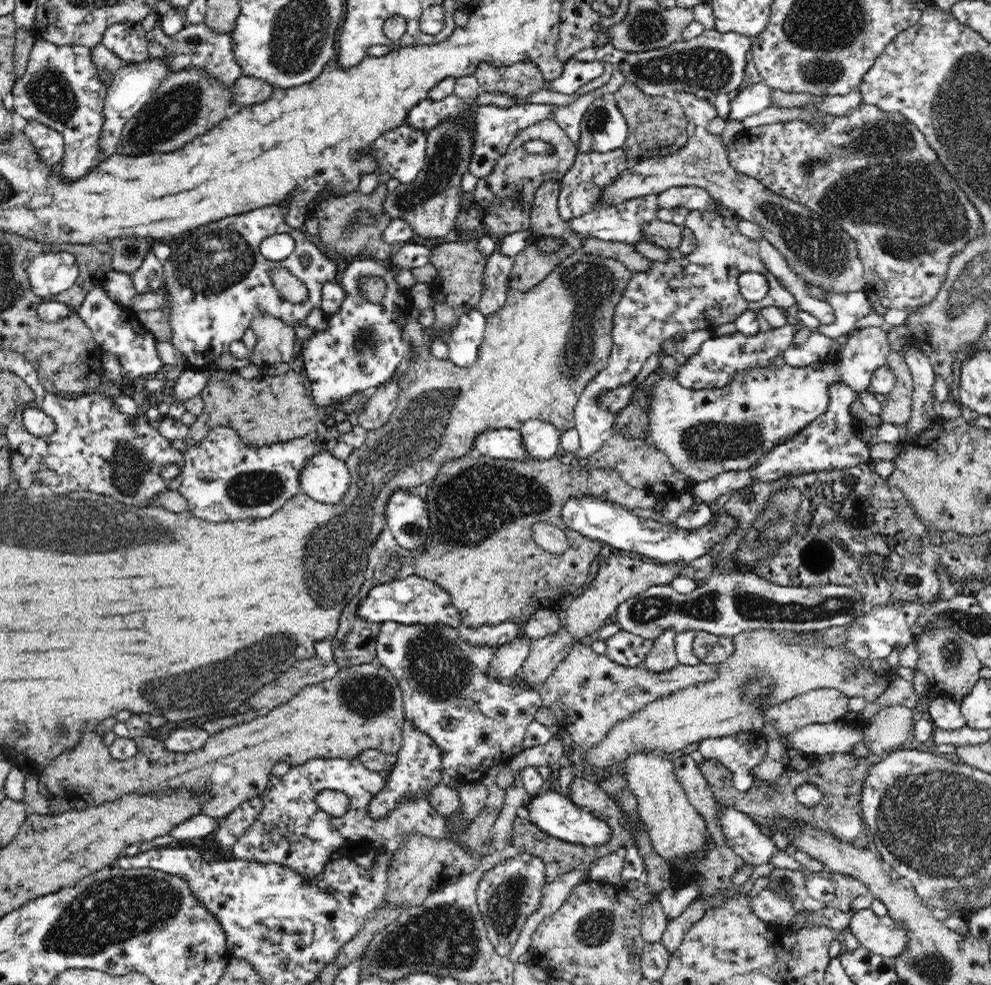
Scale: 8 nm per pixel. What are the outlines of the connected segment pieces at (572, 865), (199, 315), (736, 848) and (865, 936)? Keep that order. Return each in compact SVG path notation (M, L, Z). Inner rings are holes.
M516 818L513 824L512 835L512 844L511 846L518 850L519 853L527 853L530 855L534 855L534 857L540 858L544 861L545 864L545 884L550 884L556 876L560 876L562 874L566 874L568 872L572 872L572 870L584 870L588 871L590 864L598 860L600 857L607 856L611 853L616 853L620 846L624 845L625 842L635 843L635 835L634 831L628 830L620 830L618 825L615 825L613 821L606 821L606 819L602 819L611 826L611 828L615 828L612 832L612 838L604 846L598 847L588 847L573 843L568 843L562 840L559 840L555 837L550 837L549 834L542 832L534 825L530 824L528 820L524 820L524 818Z
M286 203L272 205L264 208L250 210L244 214L228 216L216 222L210 222L206 226L200 226L198 230L190 232L186 242L182 242L176 252L171 251L170 258L163 263L163 286L164 294L169 298L169 304L161 312L167 316L173 334L171 344L182 354L185 370L213 370L214 362L222 356L223 352L229 350L232 342L242 341L246 330L251 328L254 317L261 315L272 315L280 318L284 323L294 326L294 322L304 324L308 314L320 304L320 290L326 280L336 280L338 276L338 264L332 258L324 258L322 252L310 244L304 236L304 230L292 228L286 223ZM274 234L289 234L295 240L294 252L284 260L267 260L259 251L262 239L274 236ZM309 256L308 268L304 268L300 258ZM274 268L287 268L298 280L301 280L308 291L308 302L303 305L289 304L281 297L280 292L274 287L270 279L270 270Z
M719 808L719 824L728 845L739 858L754 867L768 864L779 852L770 833L734 808Z
M871 909L851 912L848 929L858 938L860 945L872 954L886 958L896 958L909 945L909 937L902 923L887 915L876 916Z

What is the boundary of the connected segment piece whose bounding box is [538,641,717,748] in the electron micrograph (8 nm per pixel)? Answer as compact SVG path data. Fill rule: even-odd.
M579 641L572 644L570 652L538 687L538 692L542 696L543 706L556 714L571 744L576 748L586 748L602 742L606 732L616 722L642 710L649 702L699 682L712 681L716 677L717 663L699 663L694 666L680 663L673 669L654 673L639 666L622 666L605 654L596 653L587 641Z

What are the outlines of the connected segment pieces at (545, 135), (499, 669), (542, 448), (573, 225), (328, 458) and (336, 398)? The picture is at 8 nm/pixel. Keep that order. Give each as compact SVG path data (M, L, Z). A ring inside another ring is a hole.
M546 118L532 126L526 126L514 136L505 154L496 162L486 178L477 180L476 190L470 192L470 216L456 218L456 228L462 230L484 230L486 236L505 237L513 232L528 230L530 213L538 187L546 181L560 181L574 164L578 154L576 143L572 142L562 127L553 119ZM528 140L542 140L552 144L554 152L546 154L530 154L524 149Z
M526 636L515 637L513 641L500 645L490 660L486 673L499 681L516 677L530 654L530 640Z
M532 419L520 427L526 452L536 460L551 459L558 452L561 432L553 424L543 420Z
M656 195L641 196L626 201L622 200L572 219L568 221L568 225L576 233L578 239L590 236L605 241L616 241L634 245L636 242L644 241L642 226L656 218L655 214L659 209L657 202L658 197Z
M330 451L314 454L300 472L300 492L318 502L336 503L350 486L346 463Z
M358 255L349 260L339 282L346 293L340 310L336 314L328 316L328 328L324 332L315 332L310 338L302 340L302 358L304 359L306 377L310 380L311 395L314 397L315 404L318 405L318 409L322 409L322 412L326 413L326 418L320 424L322 430L326 430L328 426L334 427L334 424L336 424L332 408L338 402L352 397L354 393L363 392L366 388L378 388L387 383L394 378L399 368L403 367L403 363L408 357L408 345L404 340L403 328L399 325L399 319L402 319L403 315L406 316L411 310L411 292L400 288L392 275L391 269L392 267L386 268L384 264L380 264L378 259L366 255ZM365 276L378 276L386 282L387 294L381 304L374 304L362 297L359 289L359 278Z

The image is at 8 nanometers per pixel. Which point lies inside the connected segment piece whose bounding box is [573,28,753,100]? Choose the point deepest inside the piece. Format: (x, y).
(713, 63)

